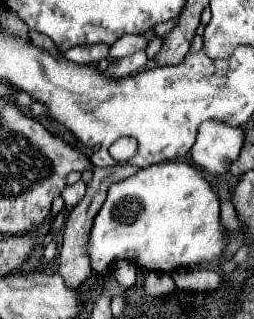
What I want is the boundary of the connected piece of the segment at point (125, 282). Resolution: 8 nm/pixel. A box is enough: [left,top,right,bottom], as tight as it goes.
[112,260,136,290]

